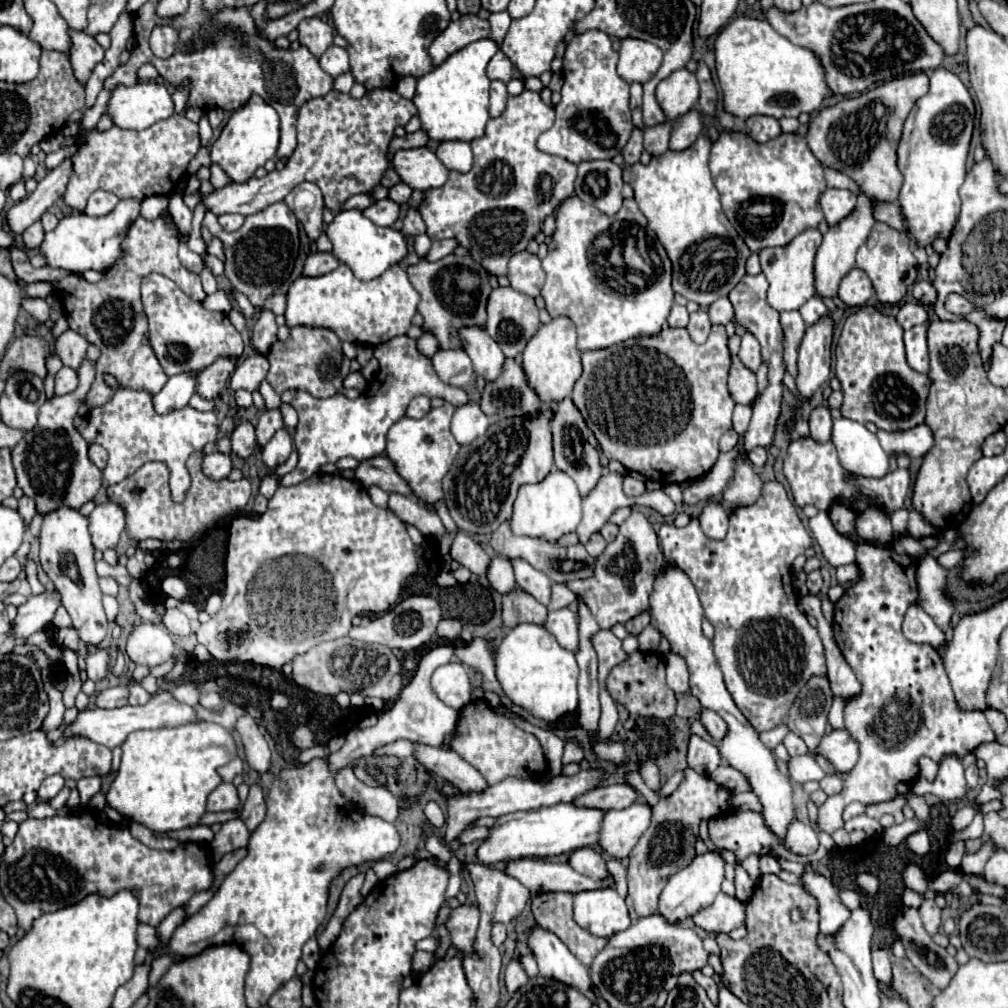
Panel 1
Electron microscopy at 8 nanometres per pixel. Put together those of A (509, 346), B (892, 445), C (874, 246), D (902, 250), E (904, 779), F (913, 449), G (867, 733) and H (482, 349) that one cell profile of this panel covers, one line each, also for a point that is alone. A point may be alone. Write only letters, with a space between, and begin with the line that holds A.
A
B F
C D
E G
H

